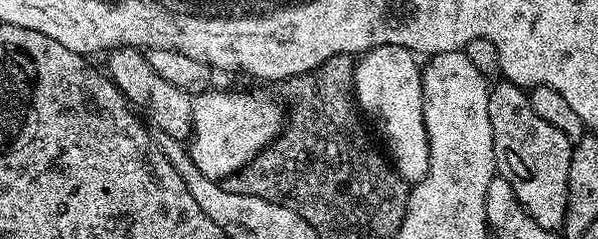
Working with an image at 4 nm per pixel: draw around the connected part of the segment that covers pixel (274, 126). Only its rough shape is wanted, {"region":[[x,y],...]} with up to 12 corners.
{"region":[[269,95],[192,96],[187,143],[203,177],[224,181],[283,130]]}

